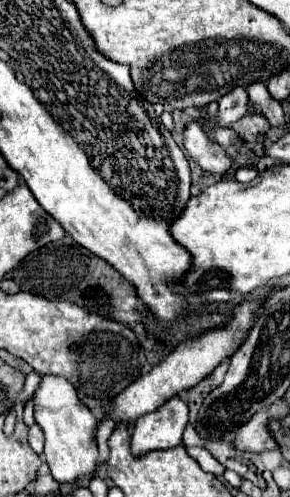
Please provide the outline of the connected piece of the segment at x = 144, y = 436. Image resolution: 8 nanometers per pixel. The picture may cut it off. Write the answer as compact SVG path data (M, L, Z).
M180 397L168 399L160 409L156 409L154 413L148 413L148 415L140 417L140 419L134 423L132 441L130 441L132 455L134 455L134 457L140 457L140 455L146 455L148 451L172 449L172 447L180 445L186 423L188 423L188 405L186 405Z

